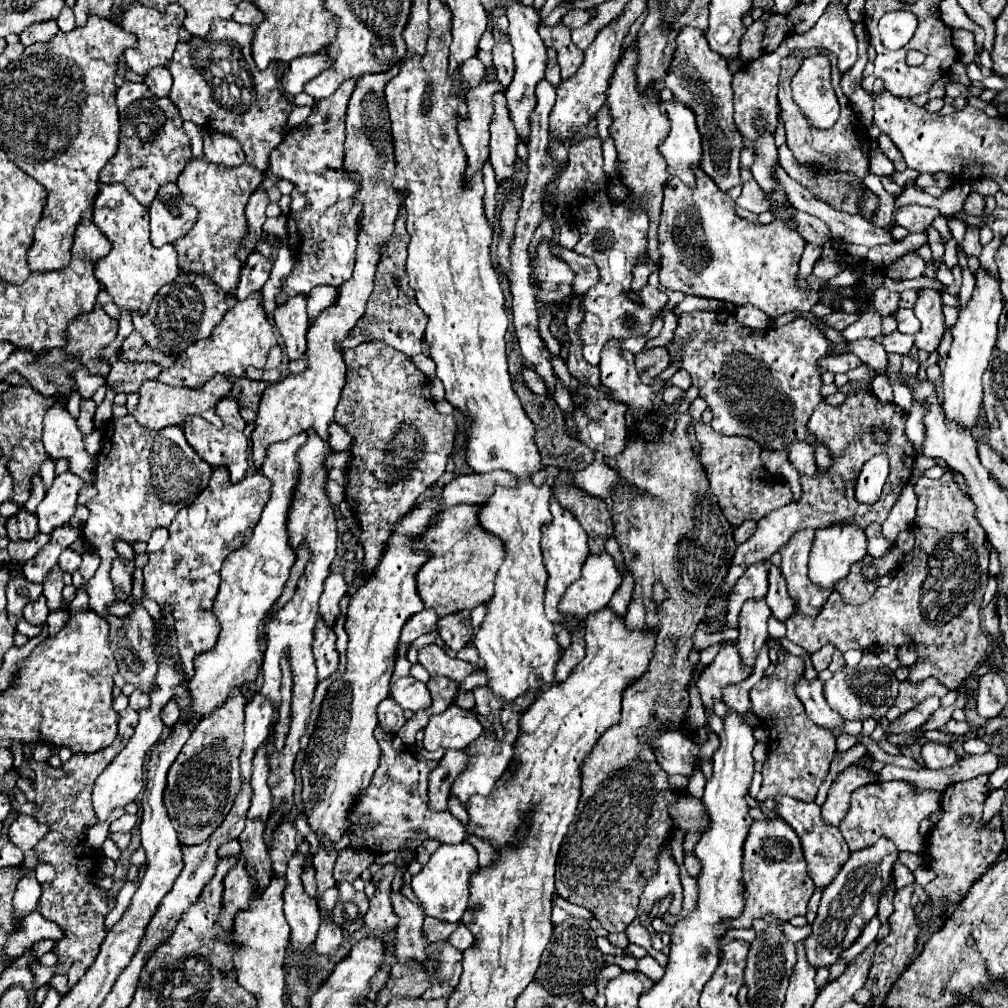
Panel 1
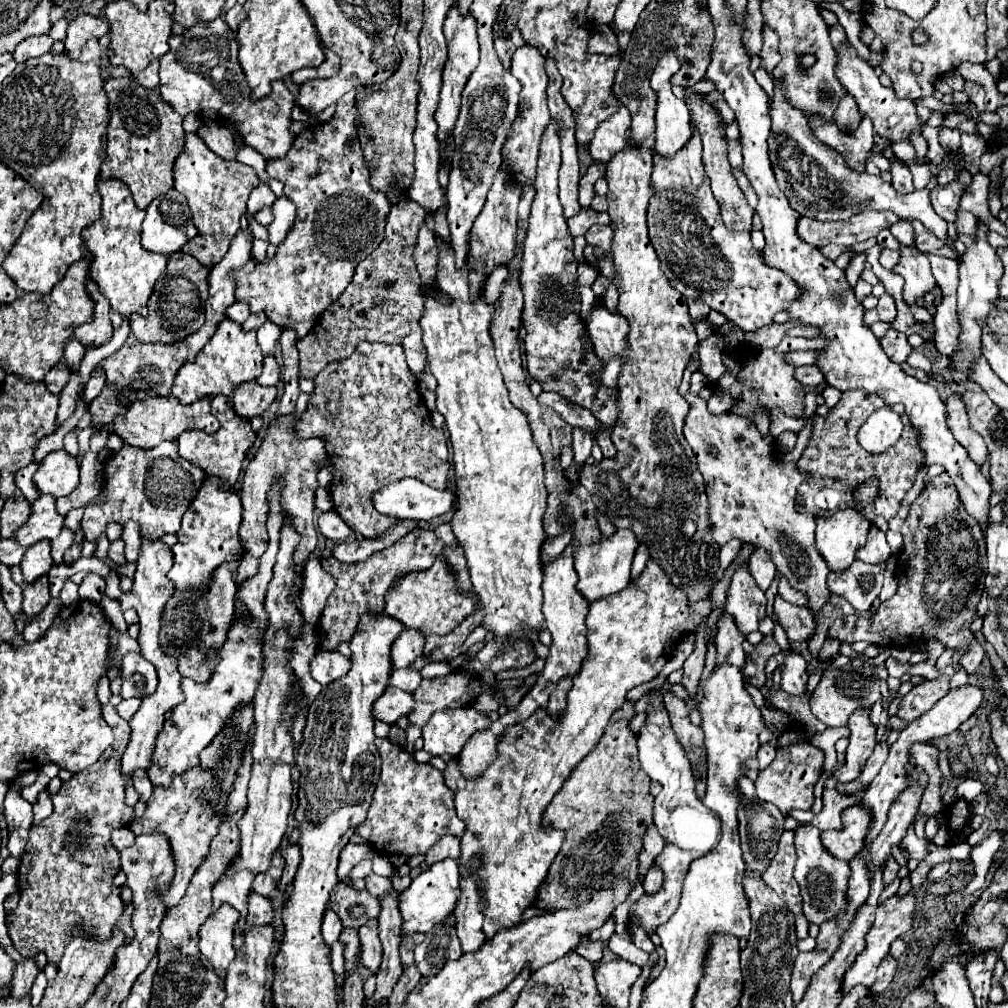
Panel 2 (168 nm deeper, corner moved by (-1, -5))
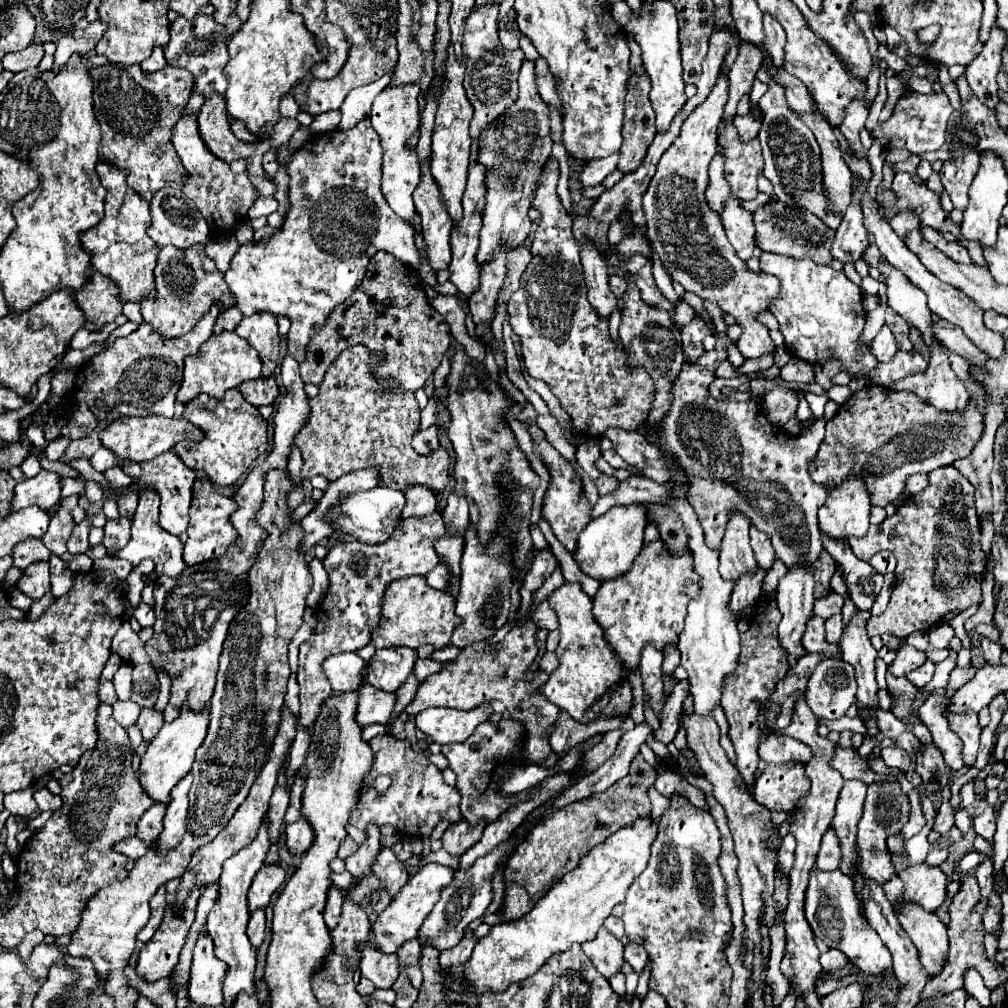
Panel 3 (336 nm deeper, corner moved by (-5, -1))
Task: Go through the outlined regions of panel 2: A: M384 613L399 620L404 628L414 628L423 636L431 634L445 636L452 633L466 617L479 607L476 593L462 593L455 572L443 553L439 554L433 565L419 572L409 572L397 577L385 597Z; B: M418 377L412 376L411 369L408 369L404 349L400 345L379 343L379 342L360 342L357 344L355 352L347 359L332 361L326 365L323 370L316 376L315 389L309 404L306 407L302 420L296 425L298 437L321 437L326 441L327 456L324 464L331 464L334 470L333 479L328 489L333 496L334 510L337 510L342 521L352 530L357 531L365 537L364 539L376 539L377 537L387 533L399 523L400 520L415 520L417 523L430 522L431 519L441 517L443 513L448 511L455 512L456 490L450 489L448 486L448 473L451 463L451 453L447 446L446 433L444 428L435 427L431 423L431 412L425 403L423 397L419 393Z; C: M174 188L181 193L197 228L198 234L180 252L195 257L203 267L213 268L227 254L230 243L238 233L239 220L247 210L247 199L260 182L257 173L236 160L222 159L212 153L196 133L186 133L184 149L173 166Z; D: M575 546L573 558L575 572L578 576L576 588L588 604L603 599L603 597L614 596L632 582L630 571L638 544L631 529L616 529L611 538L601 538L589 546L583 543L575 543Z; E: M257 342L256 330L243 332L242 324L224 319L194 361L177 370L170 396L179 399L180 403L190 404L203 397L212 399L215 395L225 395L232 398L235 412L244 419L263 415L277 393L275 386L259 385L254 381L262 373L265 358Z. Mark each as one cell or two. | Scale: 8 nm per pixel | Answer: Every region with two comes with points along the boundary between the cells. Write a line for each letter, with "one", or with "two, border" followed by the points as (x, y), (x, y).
A: one
B: two, border (447, 486), (439, 489), (407, 476), (378, 489), (371, 496), (374, 508), (400, 519)
C: one
D: one
E: two, border (253, 380), (246, 380), (239, 384), (231, 393), (231, 396)

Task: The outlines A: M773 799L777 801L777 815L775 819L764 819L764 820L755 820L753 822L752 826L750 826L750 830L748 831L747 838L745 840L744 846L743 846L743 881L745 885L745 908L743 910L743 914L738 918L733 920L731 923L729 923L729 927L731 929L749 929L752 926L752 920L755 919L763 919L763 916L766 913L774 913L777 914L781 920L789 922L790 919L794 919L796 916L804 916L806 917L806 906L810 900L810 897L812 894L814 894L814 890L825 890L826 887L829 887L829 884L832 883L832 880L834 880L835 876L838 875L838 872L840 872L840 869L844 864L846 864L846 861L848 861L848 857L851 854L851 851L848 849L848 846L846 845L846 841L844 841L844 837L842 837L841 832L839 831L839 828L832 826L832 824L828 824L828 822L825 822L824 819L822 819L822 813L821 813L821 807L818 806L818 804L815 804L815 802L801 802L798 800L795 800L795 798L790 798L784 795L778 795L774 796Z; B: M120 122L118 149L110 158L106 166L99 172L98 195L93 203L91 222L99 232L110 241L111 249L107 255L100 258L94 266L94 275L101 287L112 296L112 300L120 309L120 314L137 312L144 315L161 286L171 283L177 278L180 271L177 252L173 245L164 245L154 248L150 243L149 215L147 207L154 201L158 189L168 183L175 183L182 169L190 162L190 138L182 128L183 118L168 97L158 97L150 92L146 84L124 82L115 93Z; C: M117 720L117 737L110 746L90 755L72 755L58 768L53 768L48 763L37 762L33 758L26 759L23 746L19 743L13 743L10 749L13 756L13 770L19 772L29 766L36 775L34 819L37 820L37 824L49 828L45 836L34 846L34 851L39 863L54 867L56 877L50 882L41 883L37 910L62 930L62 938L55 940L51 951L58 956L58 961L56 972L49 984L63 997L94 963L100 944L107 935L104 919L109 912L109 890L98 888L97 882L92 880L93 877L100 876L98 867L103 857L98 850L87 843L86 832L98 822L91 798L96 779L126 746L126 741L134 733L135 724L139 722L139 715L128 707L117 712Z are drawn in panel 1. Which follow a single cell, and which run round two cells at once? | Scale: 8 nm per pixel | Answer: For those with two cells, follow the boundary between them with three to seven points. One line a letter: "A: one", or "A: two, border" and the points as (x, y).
A: two, border (778, 816), (791, 827), (799, 839), (805, 861), (805, 873), (814, 889)
B: two, border (101, 183), (121, 183), (146, 207)
C: one

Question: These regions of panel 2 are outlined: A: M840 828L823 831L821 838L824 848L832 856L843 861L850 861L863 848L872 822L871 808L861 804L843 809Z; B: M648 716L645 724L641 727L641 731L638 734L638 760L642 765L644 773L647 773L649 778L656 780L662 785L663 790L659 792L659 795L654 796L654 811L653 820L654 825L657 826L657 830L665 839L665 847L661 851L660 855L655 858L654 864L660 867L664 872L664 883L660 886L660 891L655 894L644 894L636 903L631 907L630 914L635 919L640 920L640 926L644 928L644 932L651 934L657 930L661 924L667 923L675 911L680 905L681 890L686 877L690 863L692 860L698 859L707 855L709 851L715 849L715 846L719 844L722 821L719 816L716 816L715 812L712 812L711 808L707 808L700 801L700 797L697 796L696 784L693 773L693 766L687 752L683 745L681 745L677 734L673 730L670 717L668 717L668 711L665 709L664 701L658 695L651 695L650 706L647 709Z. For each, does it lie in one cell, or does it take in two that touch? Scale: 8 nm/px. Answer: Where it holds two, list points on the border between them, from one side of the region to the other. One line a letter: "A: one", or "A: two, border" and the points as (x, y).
A: one
B: one

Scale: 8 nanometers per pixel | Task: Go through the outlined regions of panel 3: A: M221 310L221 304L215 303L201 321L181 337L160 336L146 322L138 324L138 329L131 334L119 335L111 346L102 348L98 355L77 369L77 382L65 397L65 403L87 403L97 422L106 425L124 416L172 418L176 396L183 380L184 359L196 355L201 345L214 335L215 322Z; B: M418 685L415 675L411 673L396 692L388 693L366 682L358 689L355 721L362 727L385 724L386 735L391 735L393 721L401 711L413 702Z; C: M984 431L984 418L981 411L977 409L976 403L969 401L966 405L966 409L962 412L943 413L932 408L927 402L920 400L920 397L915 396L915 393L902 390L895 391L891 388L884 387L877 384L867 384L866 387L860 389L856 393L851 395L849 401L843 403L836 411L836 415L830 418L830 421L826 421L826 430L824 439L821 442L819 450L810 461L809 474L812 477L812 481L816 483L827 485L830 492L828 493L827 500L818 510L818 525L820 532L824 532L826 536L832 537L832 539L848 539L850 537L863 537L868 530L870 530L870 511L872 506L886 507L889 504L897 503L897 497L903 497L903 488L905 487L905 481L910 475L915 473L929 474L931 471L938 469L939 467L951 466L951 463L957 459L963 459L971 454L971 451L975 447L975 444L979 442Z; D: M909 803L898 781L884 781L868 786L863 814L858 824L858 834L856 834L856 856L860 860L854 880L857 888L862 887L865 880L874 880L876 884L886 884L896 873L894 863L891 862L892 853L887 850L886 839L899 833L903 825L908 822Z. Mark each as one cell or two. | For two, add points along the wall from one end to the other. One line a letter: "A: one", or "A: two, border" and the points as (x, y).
A: one
B: two, border (395, 692), (393, 711), (385, 724)
C: two, border (830, 490), (850, 474), (855, 475), (866, 485), (872, 505)
D: one

